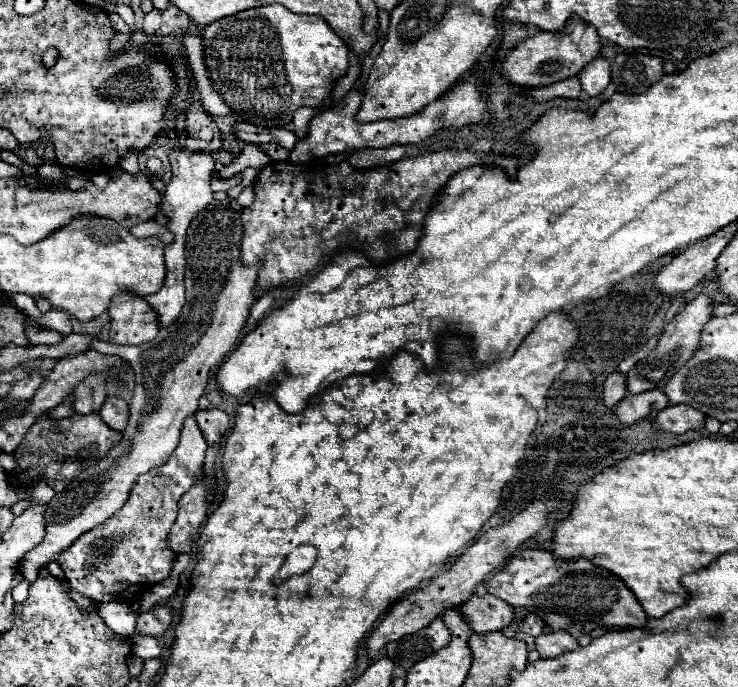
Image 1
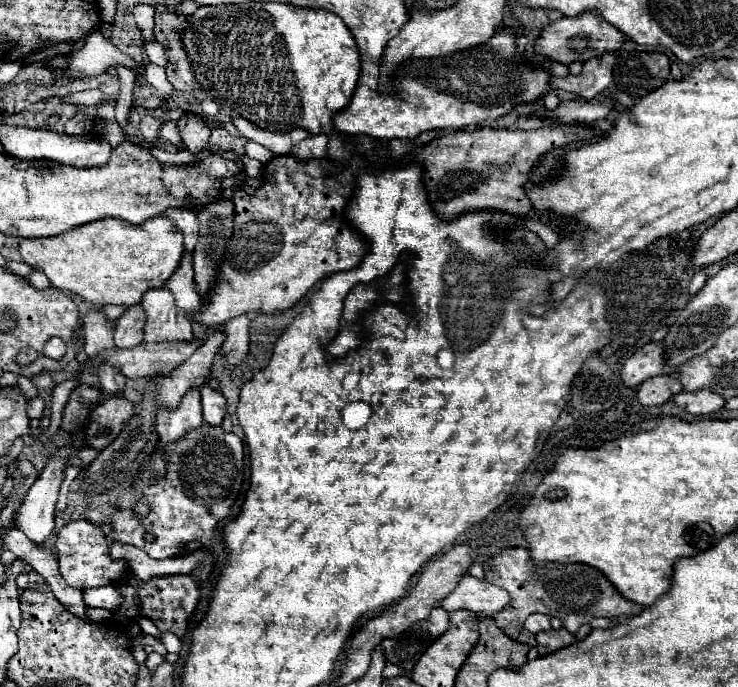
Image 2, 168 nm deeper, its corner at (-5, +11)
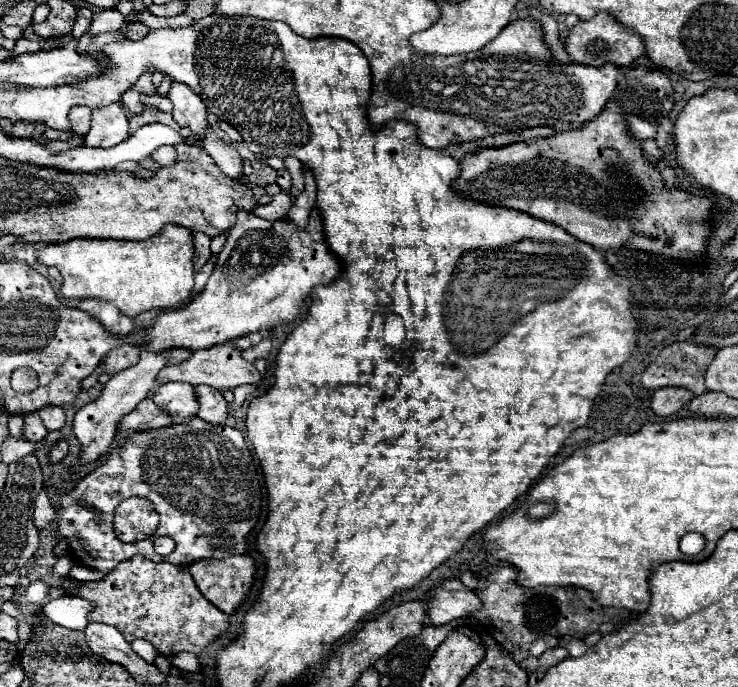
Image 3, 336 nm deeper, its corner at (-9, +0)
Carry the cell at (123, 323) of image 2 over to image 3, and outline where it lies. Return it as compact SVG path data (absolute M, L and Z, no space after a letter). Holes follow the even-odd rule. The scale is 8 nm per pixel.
M120 344L118 348L114 348L114 350L108 352L108 356L102 362L102 366L98 366L94 370L94 374L90 374L88 378L82 380L82 386L80 388L92 388L98 382L96 378L102 372L108 372L108 374L114 372L116 374L120 370L126 370L128 366L134 366L136 360L138 360L138 356L140 356L140 346L136 346L136 344Z

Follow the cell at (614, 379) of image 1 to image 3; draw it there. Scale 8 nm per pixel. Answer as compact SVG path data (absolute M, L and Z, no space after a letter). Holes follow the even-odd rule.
M674 342L642 372L642 386L648 390L664 386L682 386L690 392L704 394L704 366L714 360L716 350L696 342Z

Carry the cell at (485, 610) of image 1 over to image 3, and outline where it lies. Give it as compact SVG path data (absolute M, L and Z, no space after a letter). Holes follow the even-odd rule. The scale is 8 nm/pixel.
M446 580L430 590L428 618L430 624L444 626L456 618L470 616L482 608L474 590L466 588L460 580Z

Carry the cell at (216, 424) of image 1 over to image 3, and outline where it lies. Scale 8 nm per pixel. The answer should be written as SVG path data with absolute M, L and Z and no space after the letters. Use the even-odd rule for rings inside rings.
M198 386L196 388L200 410L198 418L202 418L208 424L226 424L228 420L228 402L224 400L222 392L210 386Z

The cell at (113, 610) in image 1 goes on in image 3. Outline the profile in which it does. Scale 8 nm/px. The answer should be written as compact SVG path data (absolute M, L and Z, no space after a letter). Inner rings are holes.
M62 596L42 606L42 612L48 620L52 620L58 626L72 628L72 630L84 630L84 626L88 624L90 610L92 610L92 602L78 596L76 598Z

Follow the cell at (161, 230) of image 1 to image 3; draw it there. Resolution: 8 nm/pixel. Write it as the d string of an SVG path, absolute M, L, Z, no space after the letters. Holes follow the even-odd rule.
M194 232L194 270L200 270L210 258L210 236Z

